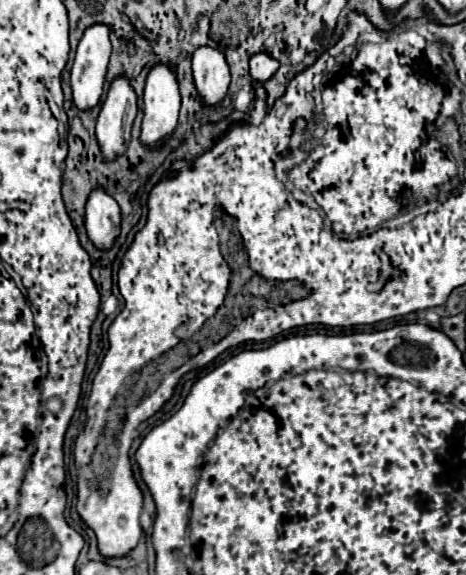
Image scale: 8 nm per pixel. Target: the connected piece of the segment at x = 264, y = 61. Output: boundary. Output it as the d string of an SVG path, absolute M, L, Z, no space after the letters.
M261 52L261 54L255 54L251 60L249 60L249 72L251 72L251 78L253 82L259 86L263 86L279 68L279 62L273 60L269 54Z

